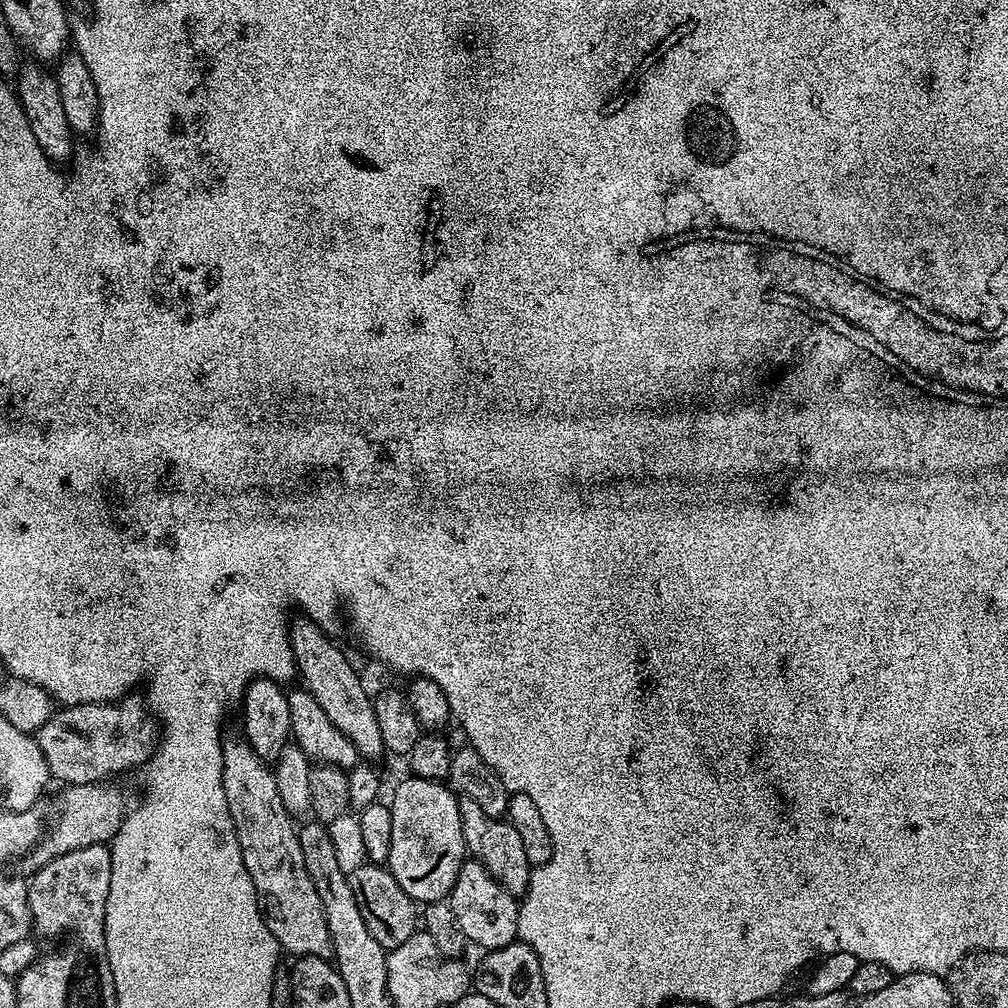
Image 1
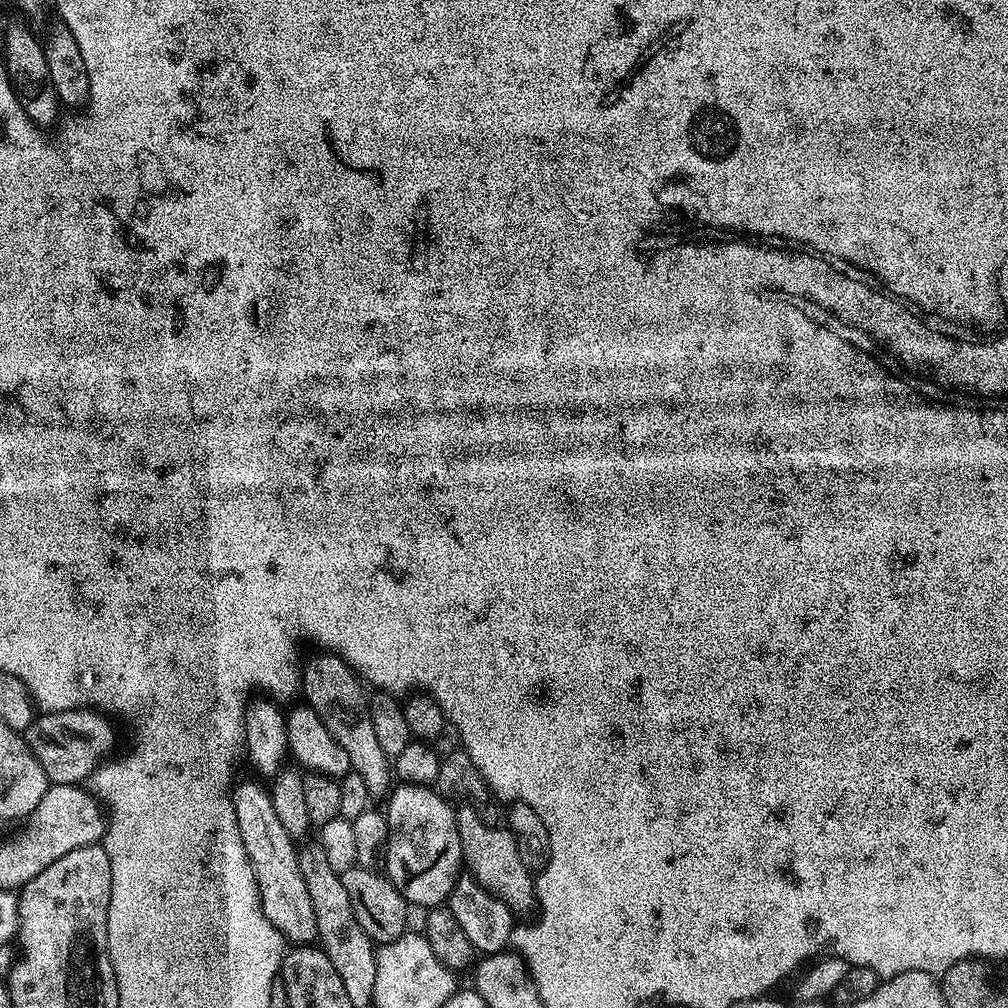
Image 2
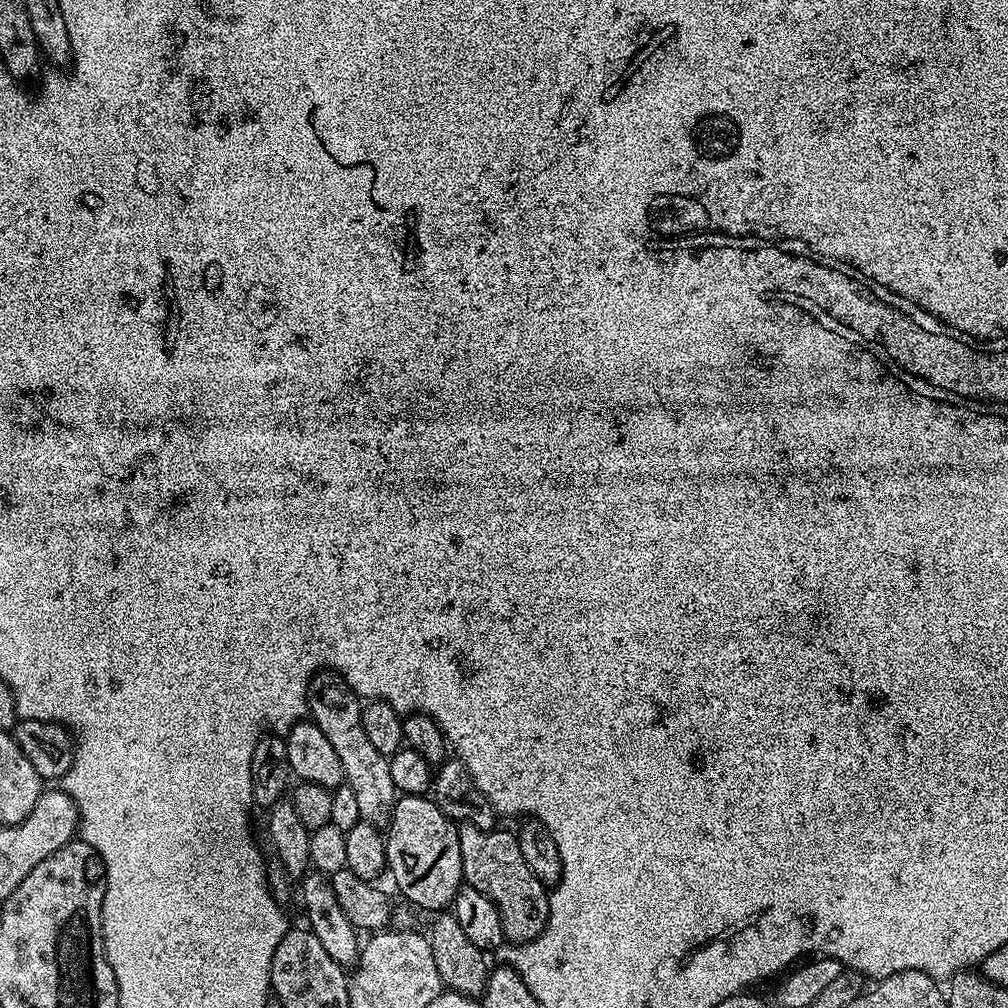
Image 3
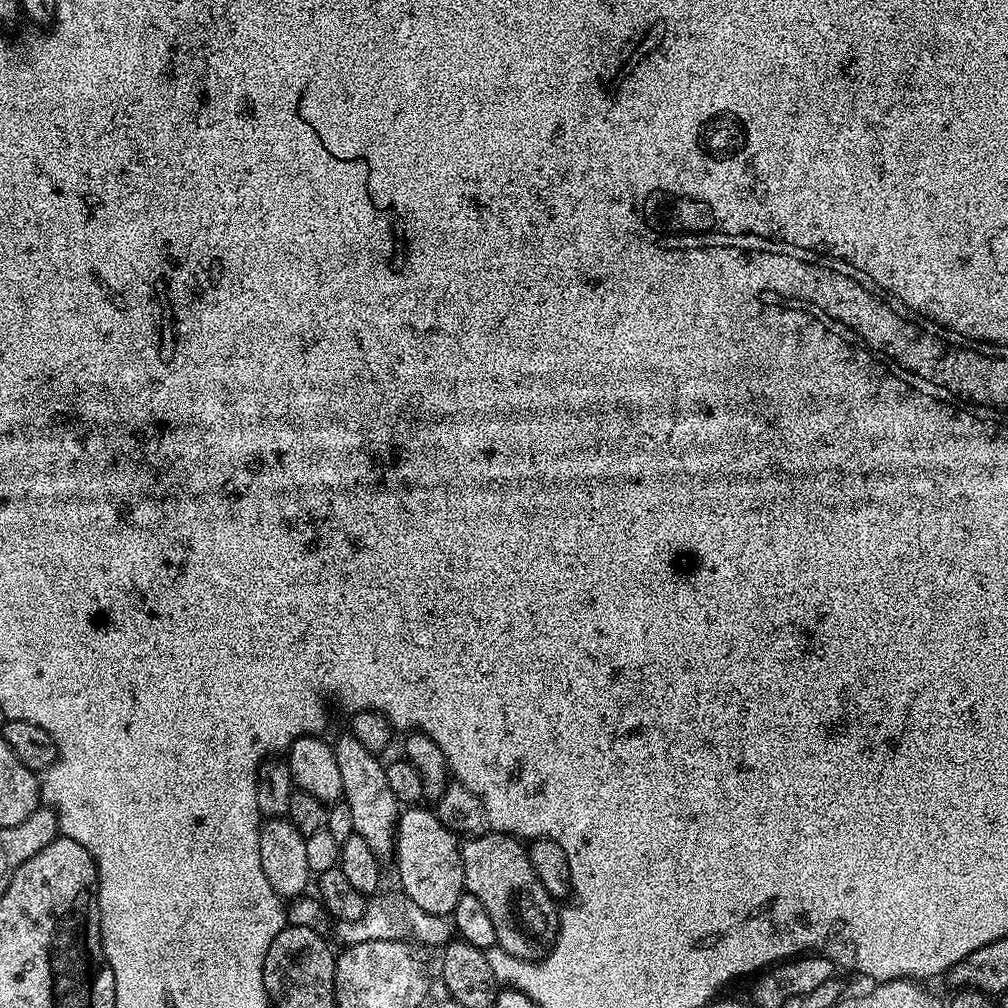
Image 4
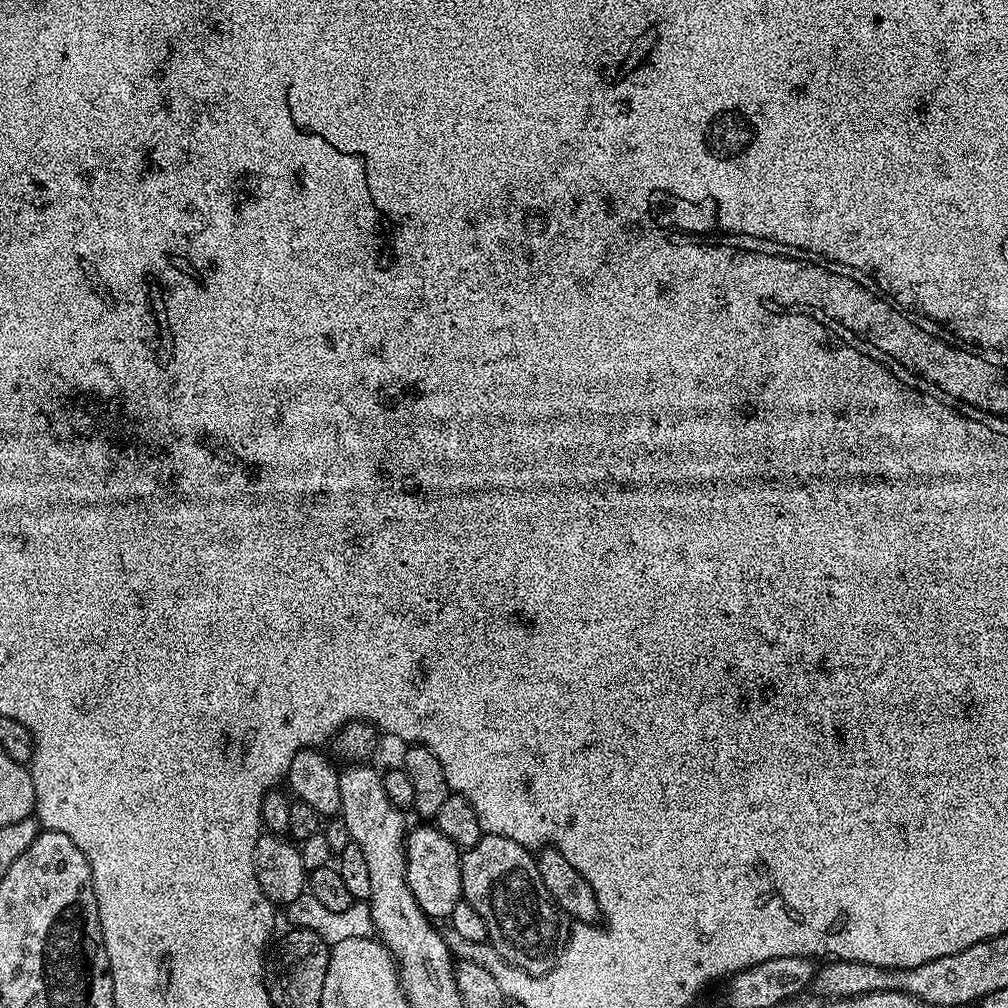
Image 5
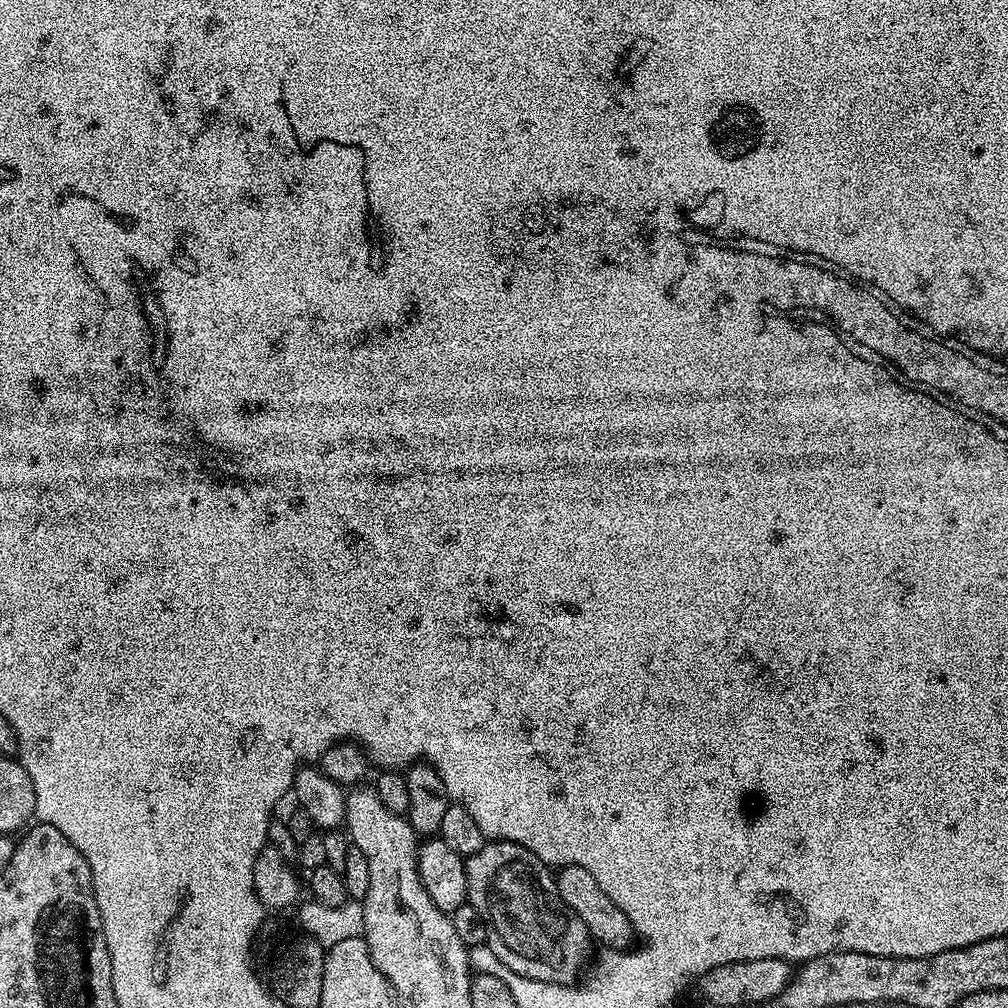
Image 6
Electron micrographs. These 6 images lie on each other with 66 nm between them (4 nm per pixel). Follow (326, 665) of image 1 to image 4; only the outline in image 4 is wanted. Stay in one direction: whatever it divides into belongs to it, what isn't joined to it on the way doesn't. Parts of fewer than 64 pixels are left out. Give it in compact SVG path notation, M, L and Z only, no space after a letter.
M350 734L334 740L334 747L338 770L342 773L342 799L350 806L356 835L366 838L370 850L374 850L377 858L391 857L396 851L396 822L400 818L402 805L396 799L394 790L390 790L390 782L386 782L386 767L383 763L380 764L381 757L366 750L366 746L362 746L362 742Z

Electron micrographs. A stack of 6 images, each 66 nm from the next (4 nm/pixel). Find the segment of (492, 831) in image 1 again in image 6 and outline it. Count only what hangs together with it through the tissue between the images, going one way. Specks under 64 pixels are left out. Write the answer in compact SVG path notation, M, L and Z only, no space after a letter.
M509 840L485 842L478 854L467 857L464 861L466 882L468 883L467 903L482 914L488 927L487 943L494 954L514 970L526 978L534 978L538 982L551 984L574 984L581 979L580 971L588 960L588 951L594 948L592 935L586 930L582 918L566 906L556 895L556 882L549 865L521 844Z

